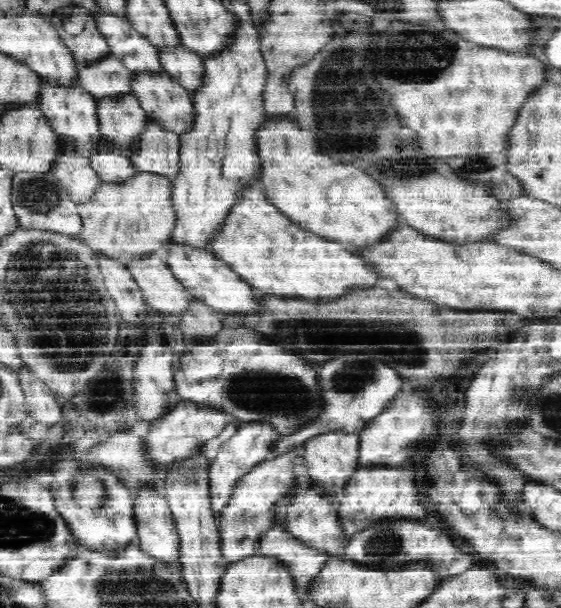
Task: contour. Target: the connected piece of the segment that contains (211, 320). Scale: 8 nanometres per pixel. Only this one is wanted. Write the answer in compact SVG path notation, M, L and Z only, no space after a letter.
M199 301L196 304L190 308L182 322L182 330L184 330L188 348L194 348L194 346L202 344L204 338L218 334L224 326L224 318L226 318L224 312L216 312Z

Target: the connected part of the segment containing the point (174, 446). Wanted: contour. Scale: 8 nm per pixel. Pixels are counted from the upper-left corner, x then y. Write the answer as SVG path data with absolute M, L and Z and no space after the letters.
M182 399L170 414L151 423L148 434L148 447L150 447L151 456L162 463L198 457L201 455L201 448L206 441L214 440L228 424L236 422L236 418L236 415L215 405Z

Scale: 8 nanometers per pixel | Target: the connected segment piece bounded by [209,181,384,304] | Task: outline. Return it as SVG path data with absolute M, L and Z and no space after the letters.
M255 181L255 186L232 208L222 234L209 249L214 256L234 266L258 291L288 298L290 294L298 294L298 300L330 304L350 292L372 290L382 282L384 274L362 252L352 252L336 240L320 238L315 232L300 228L262 194L260 182Z

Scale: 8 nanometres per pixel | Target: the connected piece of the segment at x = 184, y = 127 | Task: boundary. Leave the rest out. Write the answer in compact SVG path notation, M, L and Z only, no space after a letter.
M155 73L135 74L135 80L132 82L132 94L140 100L142 108L148 112L153 122L162 128L175 132L179 136L194 130L197 111L192 92L180 86L167 73L162 75Z

